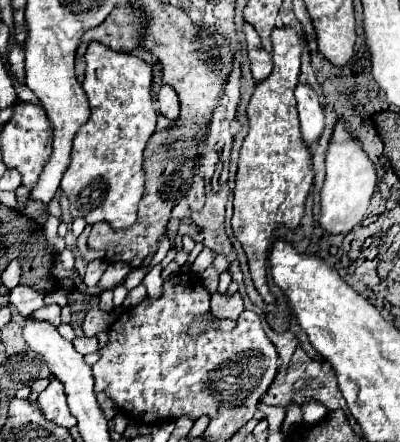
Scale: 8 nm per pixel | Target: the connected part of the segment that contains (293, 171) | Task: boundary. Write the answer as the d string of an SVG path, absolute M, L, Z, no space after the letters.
M293 28L273 30L273 64L275 66L271 76L255 86L247 108L249 134L239 156L239 170L233 192L235 208L231 220L235 238L241 242L247 254L255 288L265 302L275 302L275 296L267 286L267 252L271 248L273 230L279 226L299 226L305 212L305 200L315 178L311 152L301 136L297 102L293 96L293 90L299 82L301 64L301 44Z

